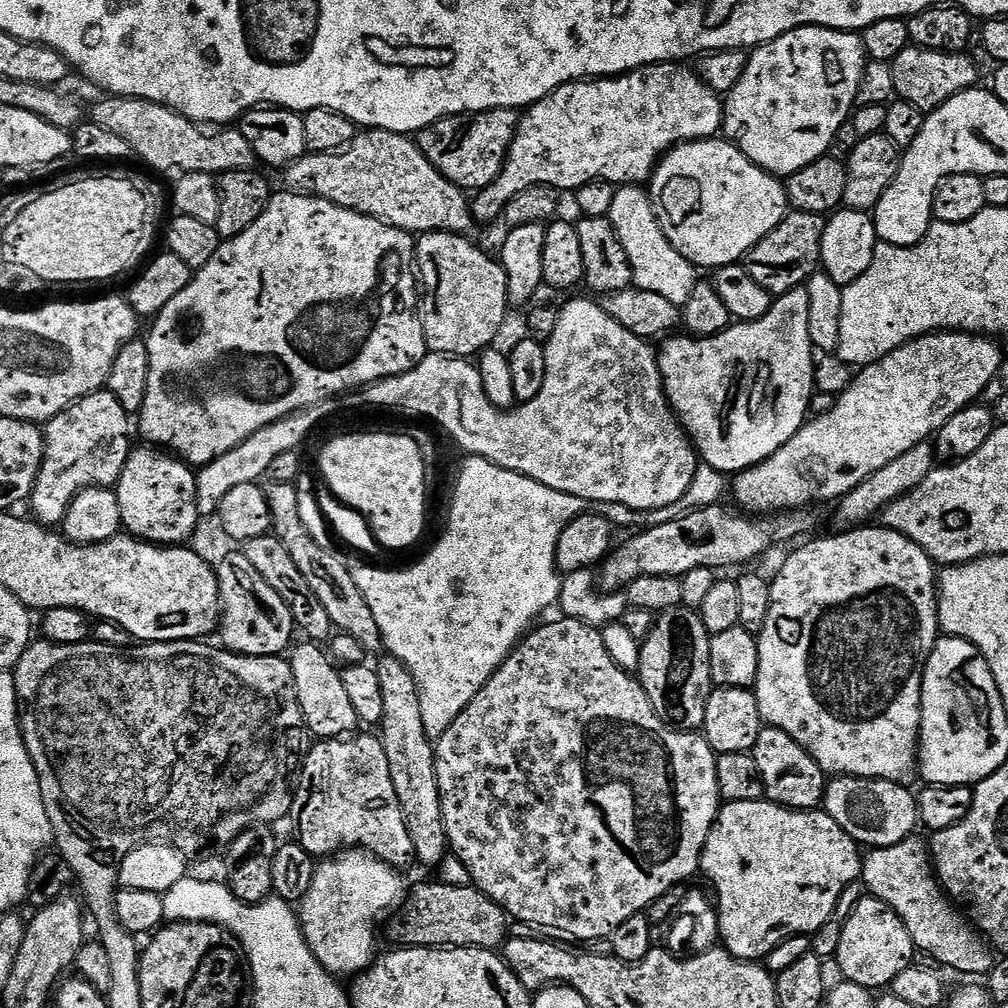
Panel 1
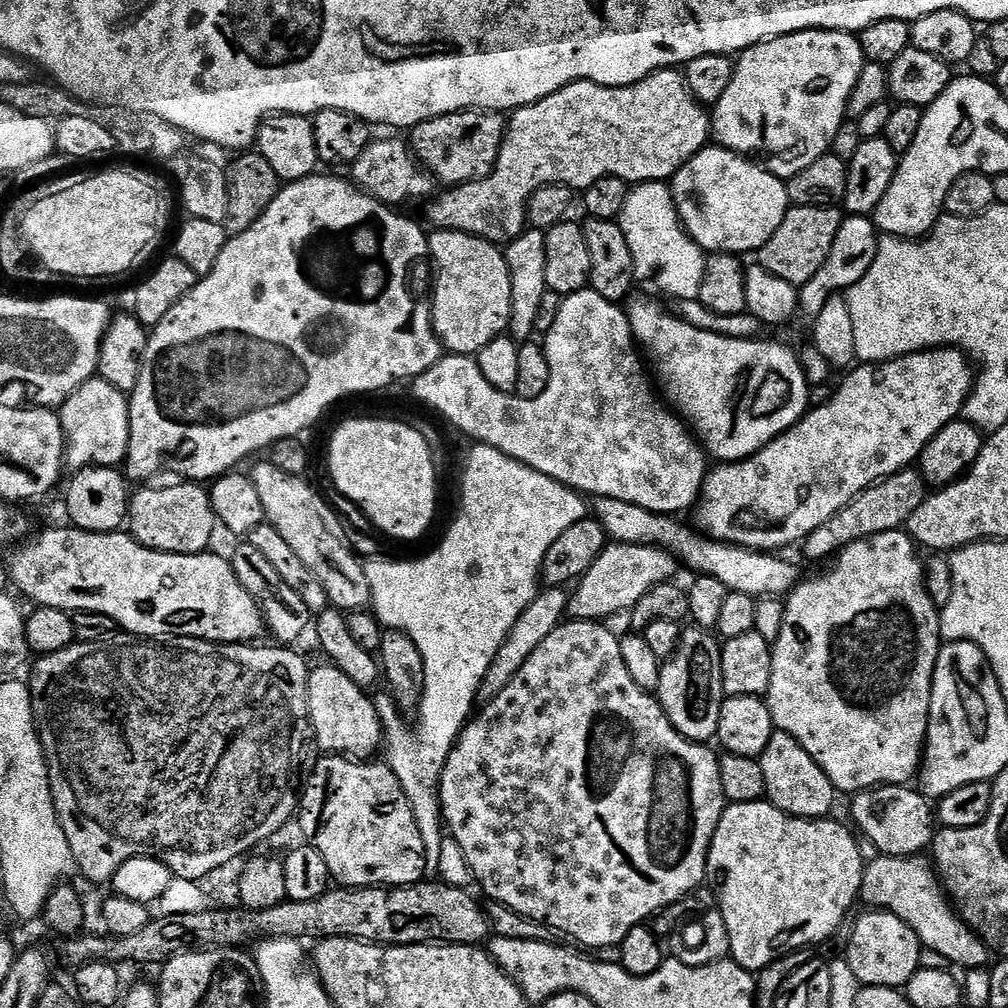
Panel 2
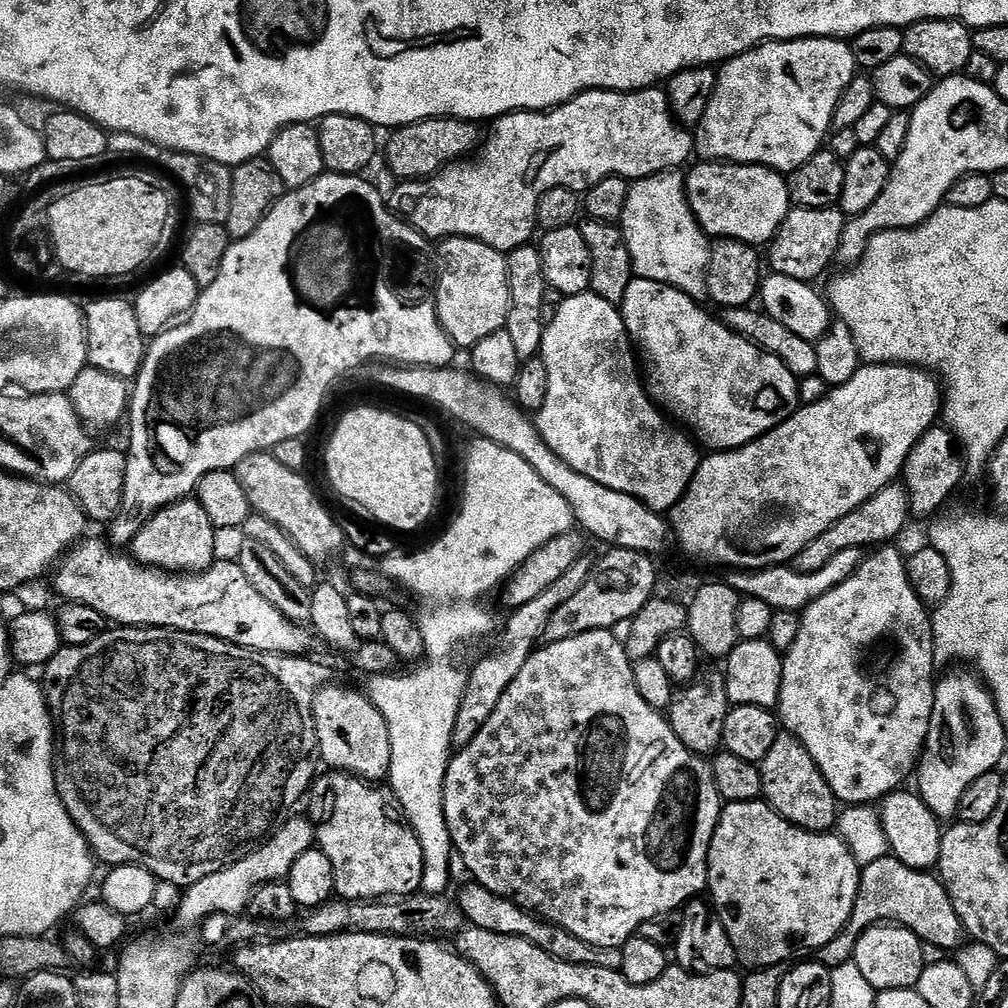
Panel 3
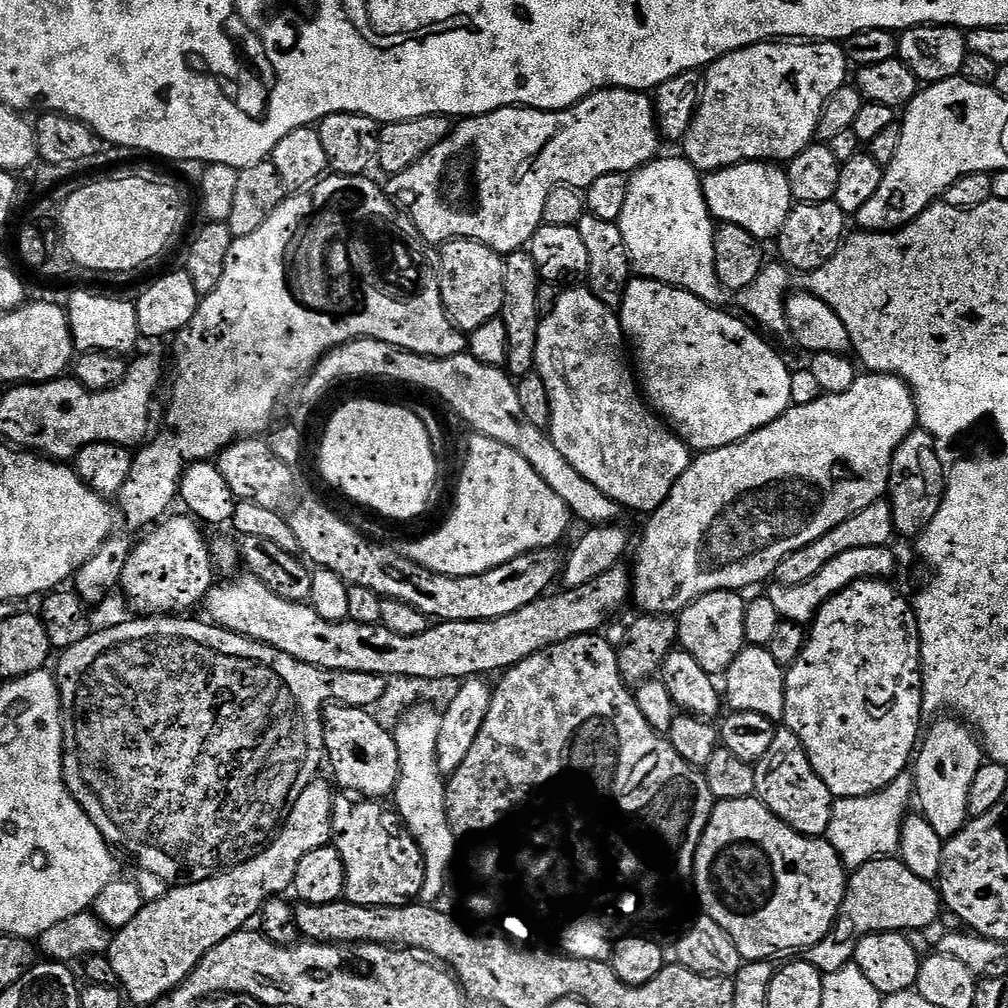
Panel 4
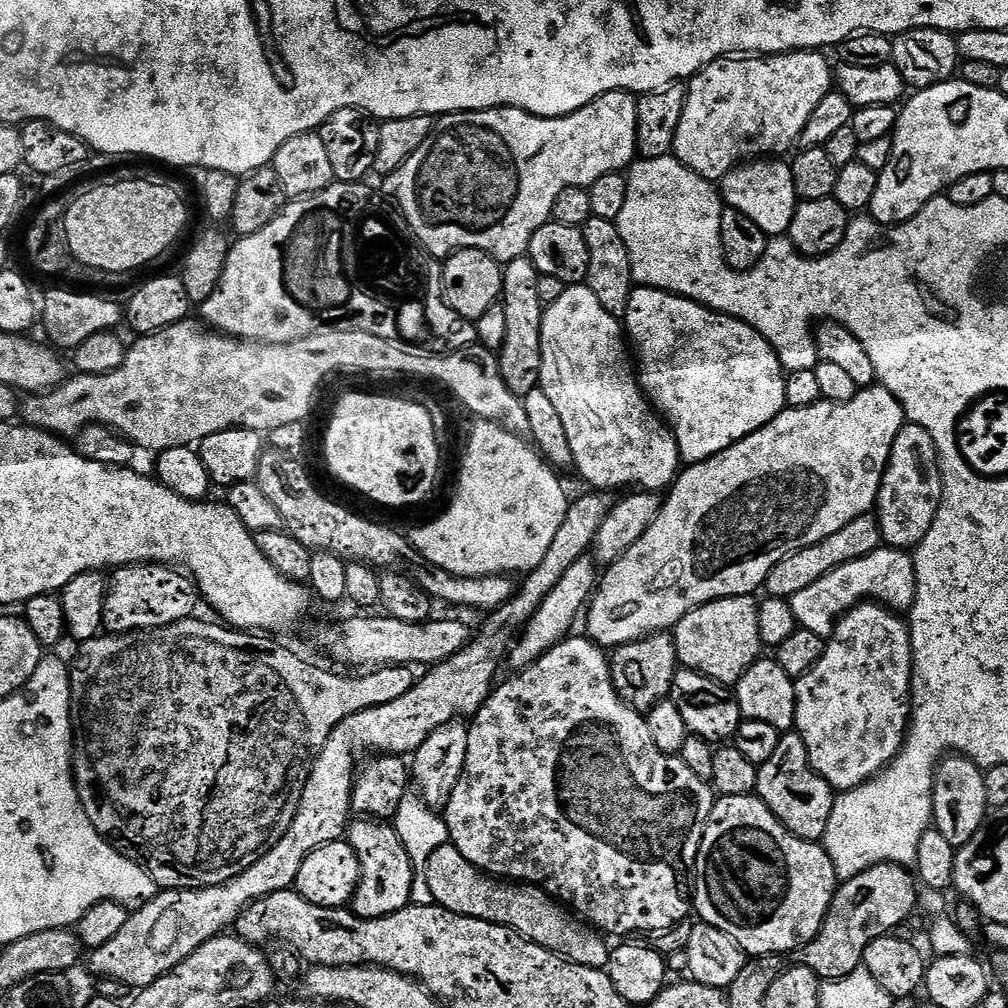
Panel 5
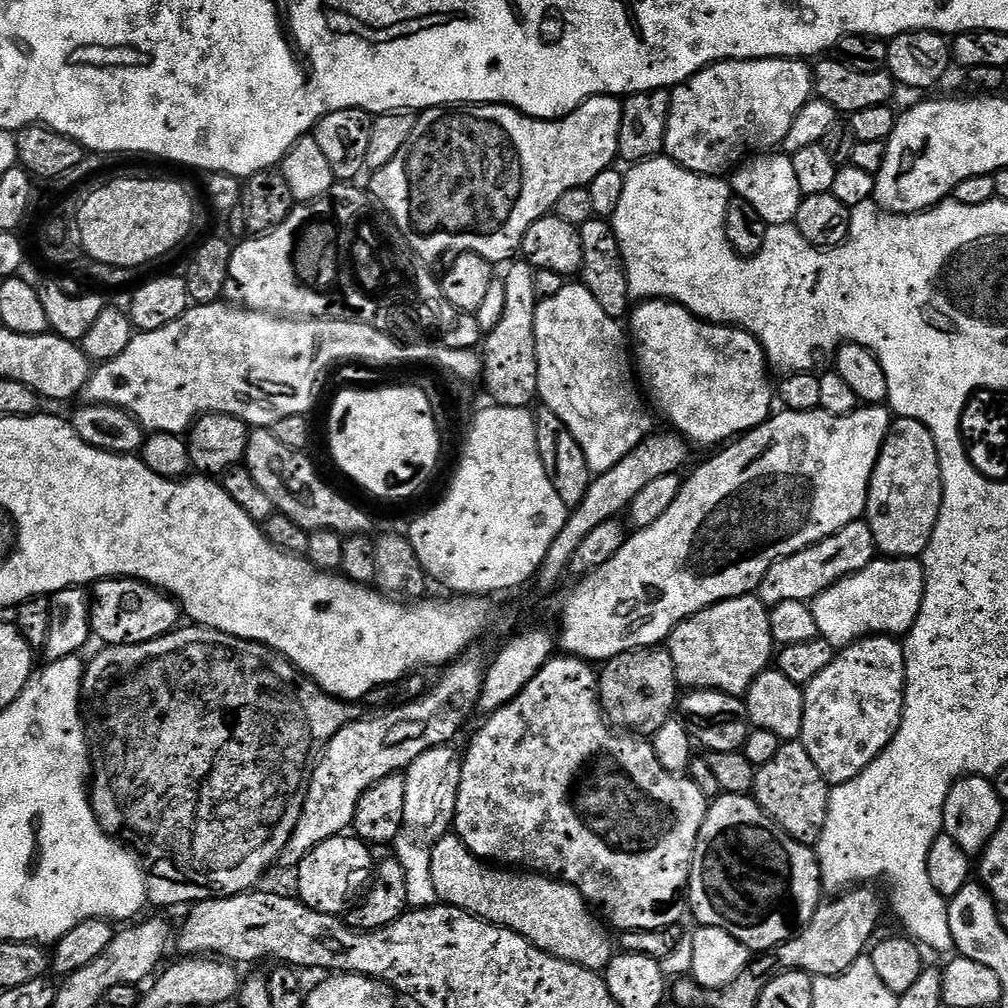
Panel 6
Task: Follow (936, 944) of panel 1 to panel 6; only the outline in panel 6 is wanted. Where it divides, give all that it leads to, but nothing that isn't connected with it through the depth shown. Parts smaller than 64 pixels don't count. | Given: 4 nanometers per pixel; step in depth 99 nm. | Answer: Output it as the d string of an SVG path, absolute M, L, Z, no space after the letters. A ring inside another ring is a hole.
M856 886L837 895L840 897L829 904L828 901L821 903L811 922L775 949L774 956L780 959L779 967L794 972L807 972L813 978L837 976L850 970L850 966L854 966L858 957L865 955L866 949L873 943L872 935L880 924L884 908L886 912L885 901L883 904L879 894L872 888L875 887Z

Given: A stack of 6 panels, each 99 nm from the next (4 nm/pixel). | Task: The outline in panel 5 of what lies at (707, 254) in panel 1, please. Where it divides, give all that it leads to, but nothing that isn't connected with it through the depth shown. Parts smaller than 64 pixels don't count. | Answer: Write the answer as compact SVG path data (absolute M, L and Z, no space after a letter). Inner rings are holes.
M760 158L732 169L722 181L722 200L734 210L742 210L770 238L783 236L792 225L798 197L792 177L792 165L780 158Z

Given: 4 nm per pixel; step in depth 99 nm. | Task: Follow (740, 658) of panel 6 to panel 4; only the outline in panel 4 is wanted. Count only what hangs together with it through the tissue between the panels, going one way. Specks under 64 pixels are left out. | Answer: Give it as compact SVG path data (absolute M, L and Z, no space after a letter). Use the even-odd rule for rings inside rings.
M711 592L687 604L678 616L678 644L702 666L702 670L723 674L745 648L746 600L740 592Z

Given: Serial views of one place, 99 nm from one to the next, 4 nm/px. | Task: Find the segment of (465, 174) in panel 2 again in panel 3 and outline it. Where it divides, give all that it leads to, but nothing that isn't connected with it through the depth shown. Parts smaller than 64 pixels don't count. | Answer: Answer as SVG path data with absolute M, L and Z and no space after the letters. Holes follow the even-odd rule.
M436 116L433 120L419 120L413 124L403 124L401 128L395 129L388 140L388 145L383 145L382 160L388 163L388 168L397 177L397 181L405 180L427 180L434 173L440 171L448 164L454 164L457 160L463 160L469 154L477 151L482 140L482 132L479 132L477 125L471 120L458 120L454 116Z

